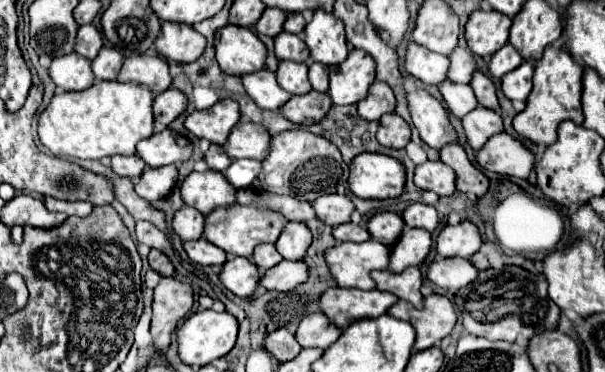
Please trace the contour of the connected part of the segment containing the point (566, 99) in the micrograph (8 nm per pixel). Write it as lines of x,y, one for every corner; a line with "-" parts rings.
546,47
542,59
536,63
534,89
528,97
526,109
514,117
514,129
520,137
530,139
536,145
552,145
556,141
556,129
562,121
570,119
582,125
582,75
584,67
572,59
564,49

